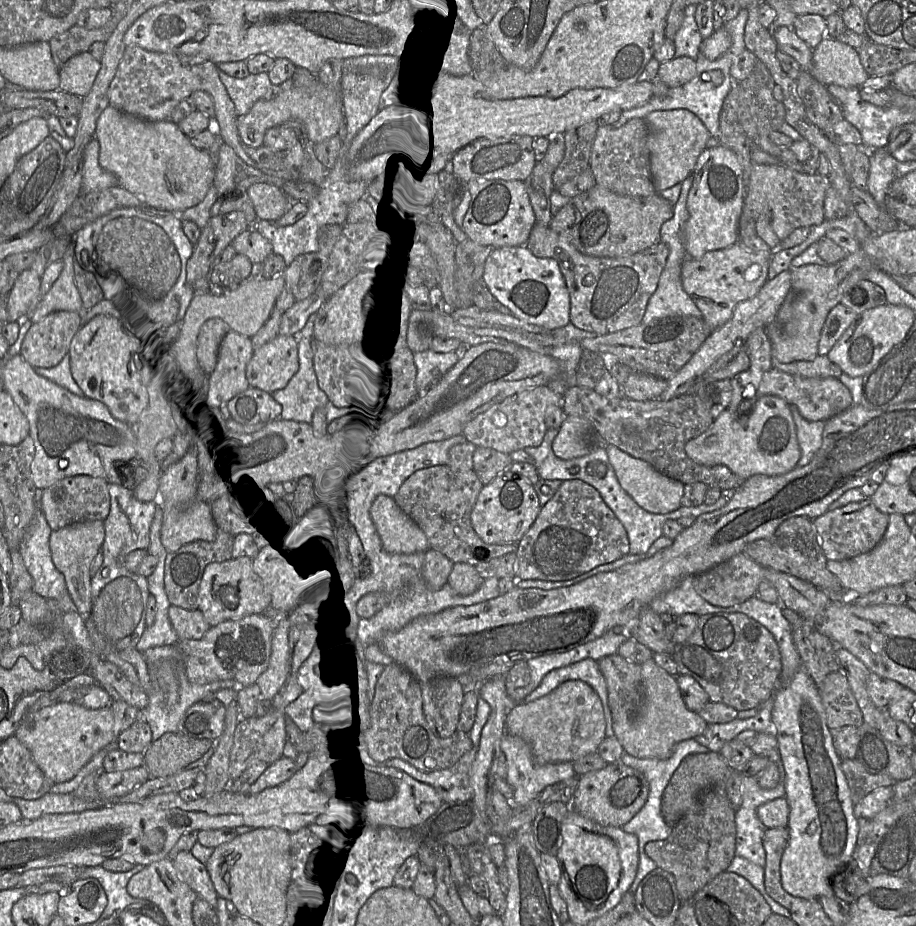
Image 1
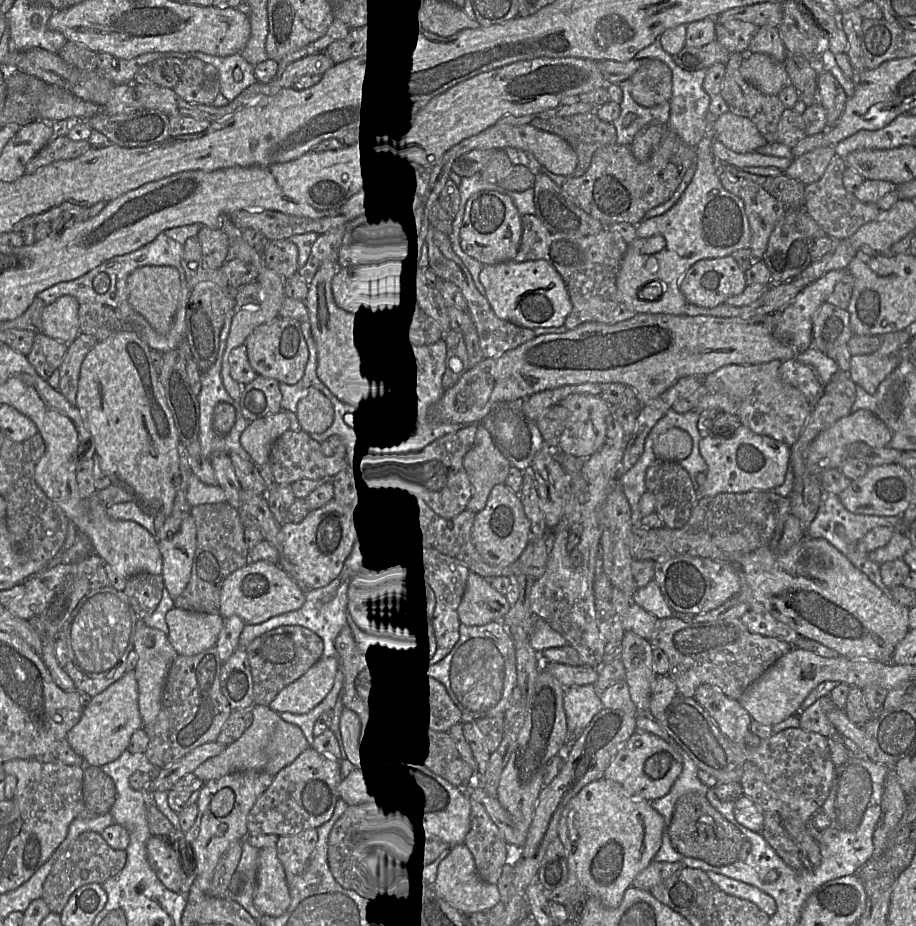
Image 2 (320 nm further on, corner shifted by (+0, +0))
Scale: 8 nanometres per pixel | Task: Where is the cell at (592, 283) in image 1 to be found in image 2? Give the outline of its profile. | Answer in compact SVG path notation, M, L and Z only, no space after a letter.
M535 214L522 215L521 222L522 235L520 246L513 260L516 262L546 260L560 274L572 302L572 311L567 316L564 323L568 330L574 329L586 322L616 324L636 315L621 302L617 291L616 277L628 246L619 235L605 228L595 235L584 237L553 234L548 231L542 221Z

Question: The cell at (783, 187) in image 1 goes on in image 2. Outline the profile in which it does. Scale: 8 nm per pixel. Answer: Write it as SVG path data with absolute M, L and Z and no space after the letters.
M835 156L820 180L805 185L804 210L817 222L825 235L837 241L848 239L863 225L874 221L882 212L889 210L900 200L896 187L877 202L859 201L844 187L843 174L846 168L844 159Z

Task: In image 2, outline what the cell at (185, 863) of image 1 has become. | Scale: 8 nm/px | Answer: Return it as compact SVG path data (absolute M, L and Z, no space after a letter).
M154 836L147 840L146 850L148 863L164 887L173 893L183 894L185 881L180 853L163 839Z

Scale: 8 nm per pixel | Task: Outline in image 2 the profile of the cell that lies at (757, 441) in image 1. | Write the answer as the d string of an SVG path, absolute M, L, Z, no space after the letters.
M741 425L728 436L707 436L700 441L700 453L706 462L706 479L697 495L711 497L720 493L772 491L782 485L789 469L790 447L775 439L754 433Z

